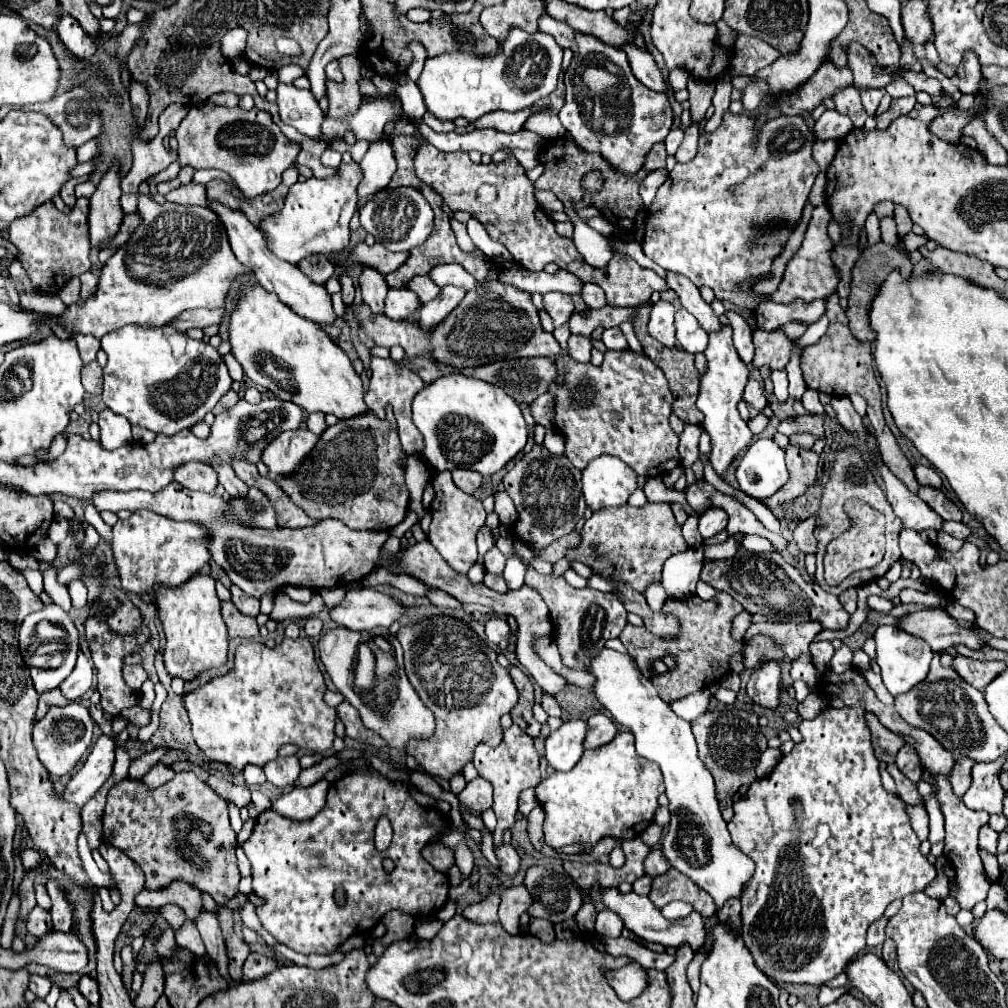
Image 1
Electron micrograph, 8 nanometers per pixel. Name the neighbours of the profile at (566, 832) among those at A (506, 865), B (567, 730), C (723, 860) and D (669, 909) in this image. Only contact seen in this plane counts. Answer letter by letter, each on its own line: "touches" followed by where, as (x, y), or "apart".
A: apart
B: touches (573, 767)
C: touches (648, 759)
D: apart

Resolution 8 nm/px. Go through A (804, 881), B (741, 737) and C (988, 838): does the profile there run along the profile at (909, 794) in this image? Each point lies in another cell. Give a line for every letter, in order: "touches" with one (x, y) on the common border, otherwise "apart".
A: touches (901, 799)
B: apart
C: apart

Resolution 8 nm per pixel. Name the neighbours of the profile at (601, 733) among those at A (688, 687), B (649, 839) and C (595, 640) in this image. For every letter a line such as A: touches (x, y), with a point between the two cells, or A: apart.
A: apart
B: apart
C: apart

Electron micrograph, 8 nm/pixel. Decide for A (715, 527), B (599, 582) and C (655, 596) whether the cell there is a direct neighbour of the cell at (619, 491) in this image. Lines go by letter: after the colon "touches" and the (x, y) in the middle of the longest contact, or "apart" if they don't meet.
A: apart
B: apart
C: apart

